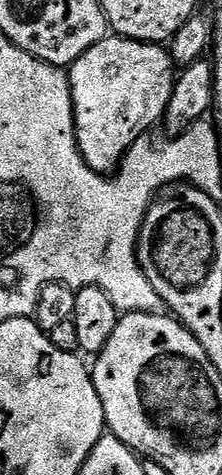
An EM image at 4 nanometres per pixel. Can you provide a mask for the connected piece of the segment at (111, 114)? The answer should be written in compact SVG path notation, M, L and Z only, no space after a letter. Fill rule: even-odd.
M105 36L98 44L91 46L78 60L74 60L67 71L68 83L72 89L72 107L76 117L76 143L94 172L108 176L120 169L124 157L132 145L152 126L161 121L170 104L170 96L176 87L178 77L171 53L155 42L135 42L133 38Z

